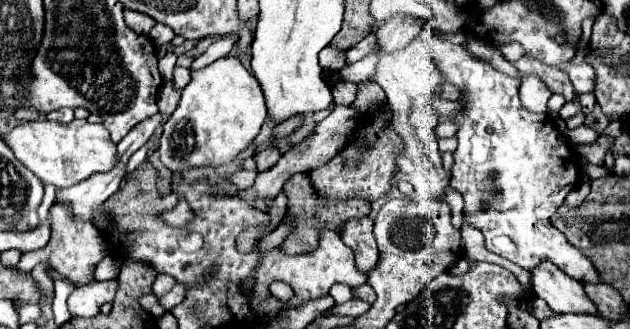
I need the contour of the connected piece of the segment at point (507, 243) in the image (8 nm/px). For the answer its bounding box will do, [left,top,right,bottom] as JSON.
[432,37,600,281]

